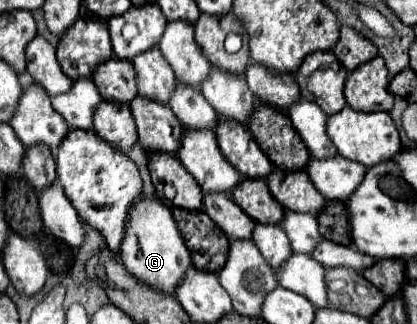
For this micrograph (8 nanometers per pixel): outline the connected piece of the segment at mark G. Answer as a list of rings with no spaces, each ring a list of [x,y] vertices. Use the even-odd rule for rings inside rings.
[[[148,197],[140,199],[140,203],[132,207],[128,229],[120,247],[120,259],[132,277],[142,281],[146,287],[166,295],[176,293],[180,281],[192,265],[190,253],[180,237],[180,231],[176,229],[176,223],[172,221],[172,211],[162,201]]]

